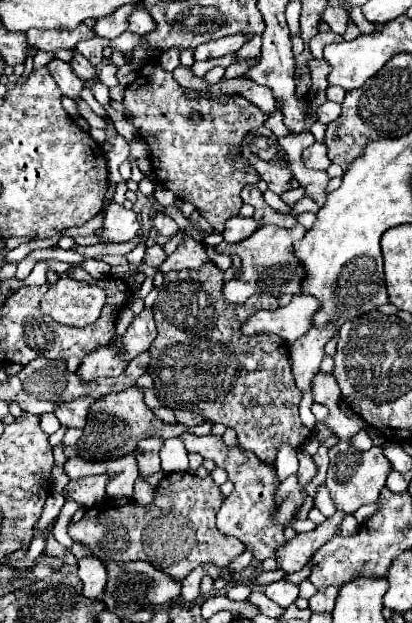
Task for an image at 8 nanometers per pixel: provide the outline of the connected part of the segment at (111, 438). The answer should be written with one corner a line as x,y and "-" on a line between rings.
130,387
128,391
116,393
116,395
106,395
100,399
100,403
92,405
92,411
88,413
86,427
82,431
82,437
78,439
78,457
86,461
106,461
106,459
118,459
128,453
136,451
136,445
146,439
146,437
160,437
160,439
170,439
178,437
180,433
196,433
198,436
206,435
212,431
214,423
202,423
196,427
186,427
182,424
166,425
160,421
146,405
144,405
144,395
140,393
138,387

